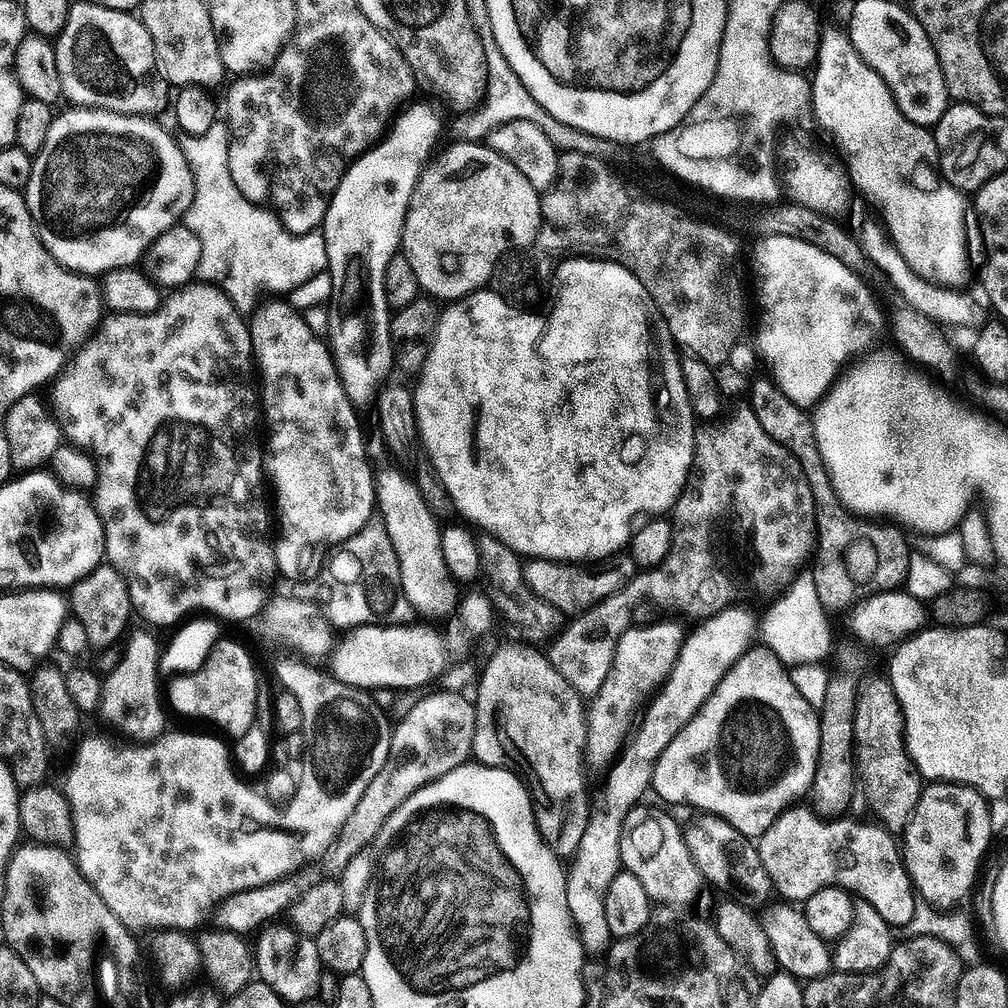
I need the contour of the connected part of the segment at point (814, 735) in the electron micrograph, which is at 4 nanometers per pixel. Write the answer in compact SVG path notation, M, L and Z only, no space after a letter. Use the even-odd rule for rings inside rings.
M752 646L747 652L743 652L726 670L724 676L714 686L712 693L700 703L696 713L686 722L686 726L682 726L678 730L678 734L666 746L666 750L662 750L662 754L656 759L656 765L654 766L651 791L653 793L657 792L665 800L665 802L663 801L665 805L689 804L692 808L700 808L696 810L701 810L703 813L713 816L720 816L726 822L730 822L730 826L734 826L741 837L752 836L752 838L759 838L787 808L803 801L800 799L803 796L805 799L811 793L819 754L820 718L817 709L812 708L810 702L806 702L806 698L802 698L802 694L798 694L789 669L769 648Z

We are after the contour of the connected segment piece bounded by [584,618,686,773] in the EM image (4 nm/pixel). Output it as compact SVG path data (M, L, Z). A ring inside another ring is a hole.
M664 618L655 624L629 626L618 638L606 678L586 704L588 729L584 758L591 771L593 768L594 771L603 773L616 763L633 731L641 707L640 700L647 701L672 673L676 655L680 653L680 645L686 635L685 629L680 629L675 622L677 623L675 619Z

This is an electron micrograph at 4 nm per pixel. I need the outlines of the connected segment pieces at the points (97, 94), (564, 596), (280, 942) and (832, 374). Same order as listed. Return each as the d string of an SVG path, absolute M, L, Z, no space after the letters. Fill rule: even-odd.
M94 2L73 3L68 9L66 26L55 37L56 57L58 58L58 78L62 80L62 96L69 105L82 108L101 108L107 112L117 112L123 116L155 117L164 107L169 107L169 85L156 70L154 42L139 15L132 12L119 12Z
M627 554L617 555L614 562L596 562L591 566L584 562L561 562L539 558L529 559L524 564L524 577L530 590L534 590L538 598L550 602L550 606L557 608L561 614L587 612L610 594L621 591L637 571L636 564Z
M284 922L273 923L259 933L260 941L254 944L254 972L263 983L270 986L270 990L277 992L282 1000L296 1006L319 993L322 965L315 939L311 935L296 931L287 923L280 923Z
M761 235L752 248L752 268L756 271L756 300L760 303L760 325L756 328L755 351L770 371L776 387L802 409L819 404L821 396L832 387L833 381L859 348L864 348L886 324L880 304L872 297L869 281L852 273L831 254L798 237Z

